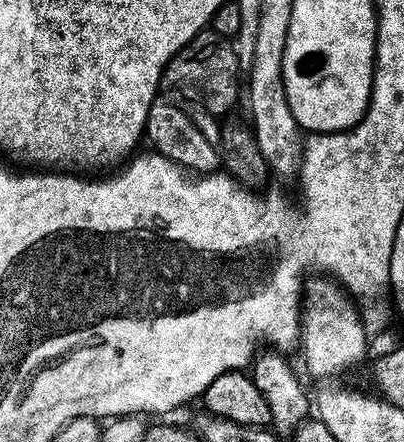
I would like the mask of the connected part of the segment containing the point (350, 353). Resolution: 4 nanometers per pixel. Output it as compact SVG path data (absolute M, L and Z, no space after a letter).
M317 277L317 282L312 281L307 285L306 293L302 298L302 351L304 350L304 362L308 365L308 370L316 378L336 378L343 370L352 370L364 357L368 354L368 337L369 331L366 329L361 311L358 309L357 303L335 281L329 280L327 277Z

